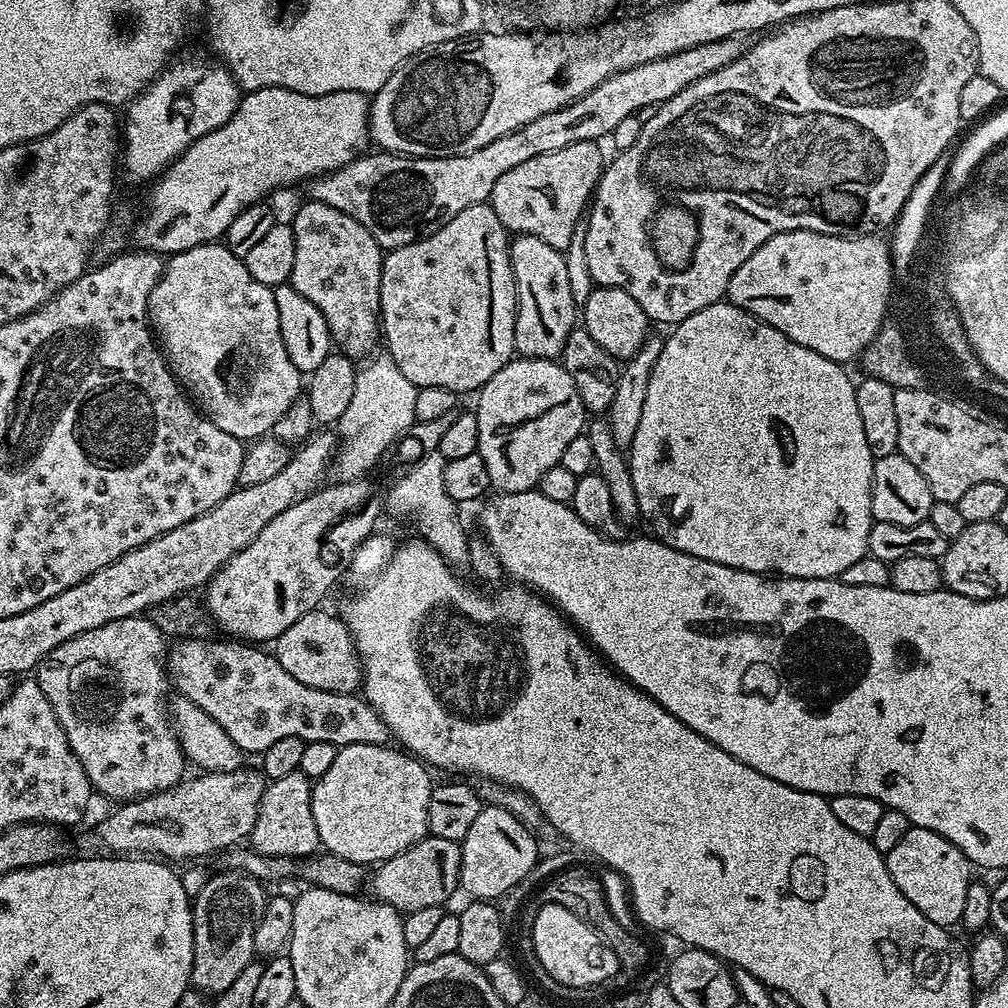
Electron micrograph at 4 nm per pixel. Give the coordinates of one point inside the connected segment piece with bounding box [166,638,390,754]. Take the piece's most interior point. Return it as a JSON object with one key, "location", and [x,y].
{"location":[245,690]}

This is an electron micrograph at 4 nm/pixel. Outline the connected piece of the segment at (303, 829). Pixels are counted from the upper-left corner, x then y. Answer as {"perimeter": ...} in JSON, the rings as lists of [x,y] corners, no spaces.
{"perimeter":[[[299,770],[271,781],[262,794],[262,802],[258,806],[258,818],[254,822],[254,830],[250,844],[257,852],[266,856],[287,856],[289,858],[312,858],[321,851],[318,838],[318,826],[314,826],[314,810],[312,809],[313,781]]]}

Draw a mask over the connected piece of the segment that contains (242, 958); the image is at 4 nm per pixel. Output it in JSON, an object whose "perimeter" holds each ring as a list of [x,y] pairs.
{"perimeter":[[[223,871],[217,876],[209,875],[200,893],[191,901],[194,958],[190,984],[205,994],[226,991],[247,964],[254,960],[257,955],[254,946],[256,924],[262,918],[266,903],[265,885],[261,881],[244,872]]]}

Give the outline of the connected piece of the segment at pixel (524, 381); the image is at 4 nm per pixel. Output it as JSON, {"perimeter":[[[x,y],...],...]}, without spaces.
{"perimeter":[[[513,358],[479,388],[476,398],[476,450],[482,462],[486,462],[486,472],[497,493],[533,491],[542,474],[560,463],[566,446],[586,428],[578,386],[574,386],[574,378],[556,360]]]}

